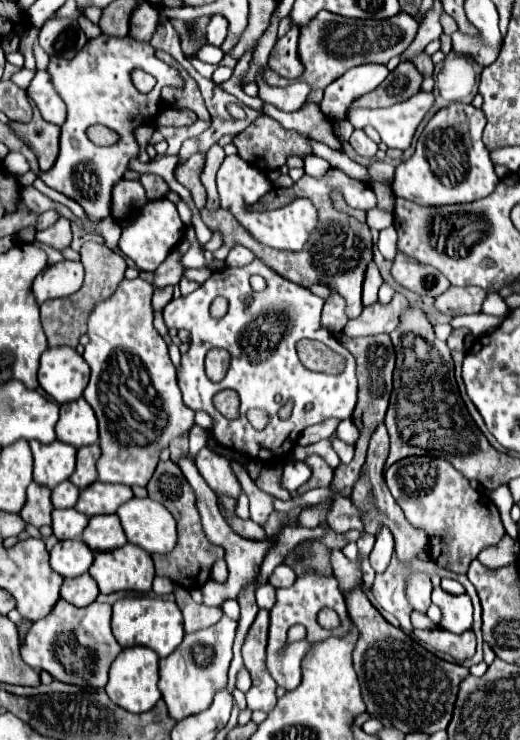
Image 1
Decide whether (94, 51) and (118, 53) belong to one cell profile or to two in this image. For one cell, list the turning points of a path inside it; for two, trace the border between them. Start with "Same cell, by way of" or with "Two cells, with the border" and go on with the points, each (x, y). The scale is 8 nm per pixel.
Same cell, by way of (109, 49)

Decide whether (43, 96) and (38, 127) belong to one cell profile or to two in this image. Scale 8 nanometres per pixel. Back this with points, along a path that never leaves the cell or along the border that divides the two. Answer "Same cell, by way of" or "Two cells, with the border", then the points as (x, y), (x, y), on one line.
Two cells, with the border (29, 99), (32, 99), (35, 102), (35, 105), (38, 107), (38, 110), (42, 115), (42, 118), (44, 118), (46, 122), (61, 127)

